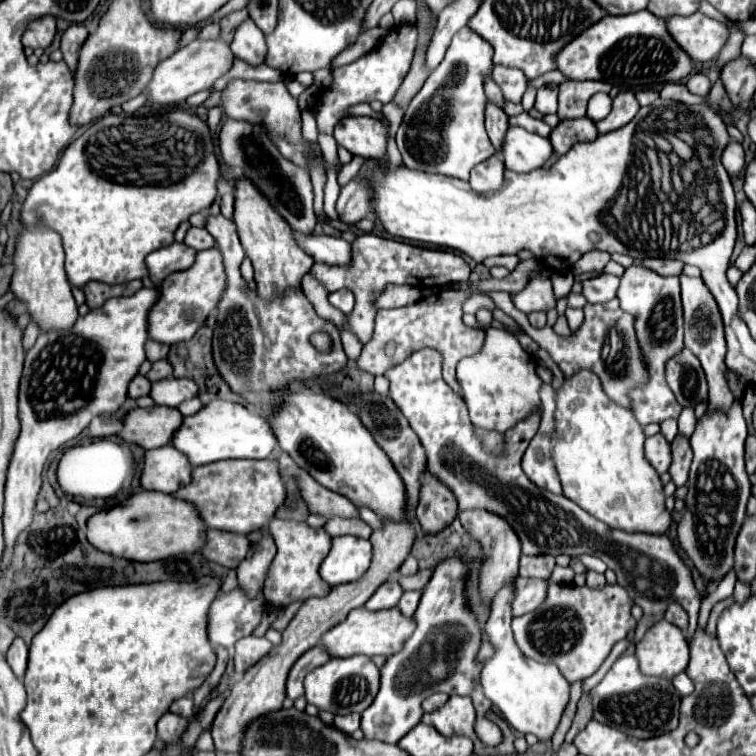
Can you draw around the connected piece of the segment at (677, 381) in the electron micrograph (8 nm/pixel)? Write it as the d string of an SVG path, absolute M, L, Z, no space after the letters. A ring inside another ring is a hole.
M688 349L668 361L666 381L682 407L694 409L698 403L708 401L708 383L704 379L704 371L700 361Z

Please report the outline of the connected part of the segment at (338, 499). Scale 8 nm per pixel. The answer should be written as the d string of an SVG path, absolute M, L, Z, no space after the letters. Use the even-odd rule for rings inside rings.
M286 453L278 455L278 463L282 469L282 475L286 473L298 479L298 485L302 489L302 499L308 503L312 513L322 513L328 519L330 517L358 517L358 509L350 499L316 483L306 471L296 467L296 463Z

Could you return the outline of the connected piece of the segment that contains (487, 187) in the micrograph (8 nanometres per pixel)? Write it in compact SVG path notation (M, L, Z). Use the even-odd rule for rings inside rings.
M492 155L490 159L482 161L476 165L470 173L470 185L474 191L484 193L484 191L494 191L502 185L502 173L504 173L504 163L498 155Z

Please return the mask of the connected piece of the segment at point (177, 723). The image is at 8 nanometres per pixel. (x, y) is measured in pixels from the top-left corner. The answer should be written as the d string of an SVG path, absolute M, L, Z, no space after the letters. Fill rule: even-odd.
M164 713L158 721L158 737L164 743L174 743L174 741L180 739L186 725L188 725L188 719L184 719L180 715L174 715L174 713Z

